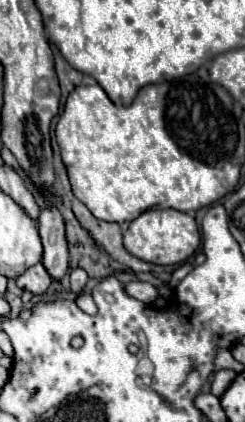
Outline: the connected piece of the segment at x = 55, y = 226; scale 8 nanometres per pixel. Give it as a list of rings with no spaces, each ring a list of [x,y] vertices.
[[[56,207],[42,209],[38,217],[38,229],[44,245],[42,263],[52,279],[62,279],[62,275],[68,271],[68,241],[62,213]]]

